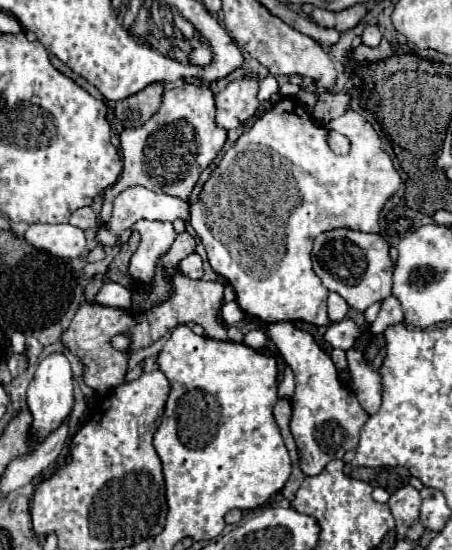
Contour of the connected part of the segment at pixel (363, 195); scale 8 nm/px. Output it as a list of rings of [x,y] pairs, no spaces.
[[[293,96],[293,98],[283,98],[279,104],[271,106],[271,108],[253,124],[253,128],[251,128],[249,132],[241,134],[239,140],[223,154],[221,164],[211,172],[211,178],[205,182],[205,186],[203,186],[203,190],[201,190],[197,202],[185,204],[185,200],[181,200],[181,198],[167,196],[167,194],[157,194],[157,192],[151,192],[151,190],[147,190],[147,188],[143,188],[143,186],[131,186],[131,188],[123,190],[123,192],[115,198],[111,222],[107,222],[107,224],[103,224],[103,226],[99,228],[97,240],[99,240],[103,246],[113,246],[113,244],[117,242],[119,232],[131,228],[131,226],[133,226],[137,220],[141,220],[141,218],[143,218],[143,220],[169,220],[169,222],[181,218],[181,220],[185,220],[185,222],[191,222],[191,226],[195,228],[197,236],[201,238],[201,242],[203,242],[203,246],[205,246],[205,250],[207,250],[211,268],[213,268],[219,276],[227,278],[227,282],[229,282],[229,284],[233,286],[233,290],[235,290],[235,296],[237,296],[237,292],[239,292],[237,304],[239,304],[239,308],[241,308],[245,314],[255,316],[255,318],[259,318],[259,320],[263,320],[263,322],[267,322],[267,324],[271,324],[271,322],[295,322],[295,320],[303,320],[303,322],[309,322],[309,324],[315,324],[315,326],[327,326],[327,324],[331,322],[329,316],[327,316],[327,294],[329,294],[329,290],[321,284],[321,280],[319,280],[317,274],[313,272],[313,262],[311,262],[311,250],[313,250],[313,242],[315,242],[317,234],[323,234],[323,232],[329,232],[329,230],[335,230],[335,228],[349,228],[349,230],[357,230],[357,232],[373,232],[373,234],[377,234],[377,232],[379,232],[379,222],[377,222],[379,212],[381,212],[383,204],[387,202],[387,198],[391,198],[391,196],[399,190],[399,184],[401,184],[399,172],[395,170],[391,158],[381,150],[381,138],[379,138],[379,134],[377,134],[375,128],[373,128],[369,122],[365,122],[359,114],[355,114],[353,110],[347,110],[341,118],[329,122],[329,128],[331,128],[331,130],[337,130],[337,132],[341,132],[343,136],[349,138],[349,142],[351,142],[349,154],[337,156],[337,154],[327,146],[327,140],[325,140],[327,130],[321,128],[321,126],[315,126],[315,122],[313,122],[313,120],[309,118],[309,114],[303,110],[303,104],[301,104],[295,96]]]

